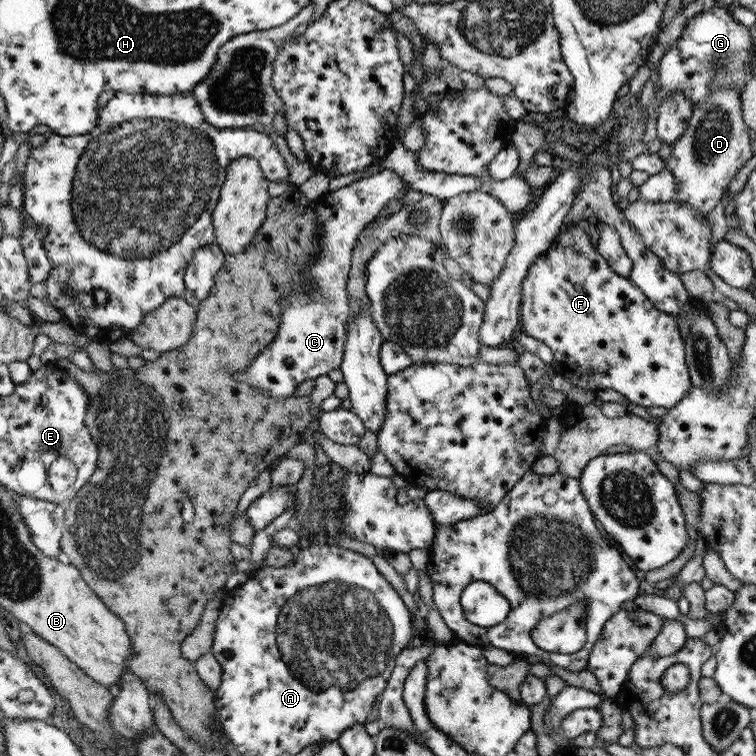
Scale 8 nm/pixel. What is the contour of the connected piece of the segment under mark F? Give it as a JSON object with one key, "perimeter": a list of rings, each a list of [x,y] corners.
{"perimeter":[[[573,227],[572,229],[561,228],[561,232],[557,236],[557,240],[553,245],[541,256],[538,256],[530,270],[528,276],[522,283],[521,306],[520,306],[520,330],[541,340],[546,346],[552,349],[554,361],[550,364],[555,375],[560,375],[562,378],[570,380],[572,384],[580,386],[589,392],[600,392],[602,390],[614,390],[621,396],[624,396],[630,403],[646,407],[662,407],[665,409],[673,408],[682,398],[691,390],[691,378],[685,362],[685,344],[680,329],[678,327],[679,320],[676,316],[658,310],[648,297],[642,292],[641,288],[634,286],[629,278],[620,276],[614,272],[610,265],[600,254],[598,250],[593,248],[590,237],[586,232]]]}

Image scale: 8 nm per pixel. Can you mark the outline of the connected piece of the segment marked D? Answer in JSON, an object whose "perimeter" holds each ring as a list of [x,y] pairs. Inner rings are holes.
{"perimeter":[[[722,87],[714,93],[710,93],[706,100],[693,107],[692,117],[688,121],[684,135],[674,142],[670,157],[664,162],[665,169],[674,176],[676,184],[678,184],[678,192],[676,192],[673,200],[682,203],[682,205],[686,203],[686,205],[694,207],[696,211],[700,211],[700,215],[704,219],[707,219],[709,211],[728,192],[728,184],[736,175],[736,171],[742,169],[748,160],[754,156],[749,130],[742,116],[740,89]]]}

